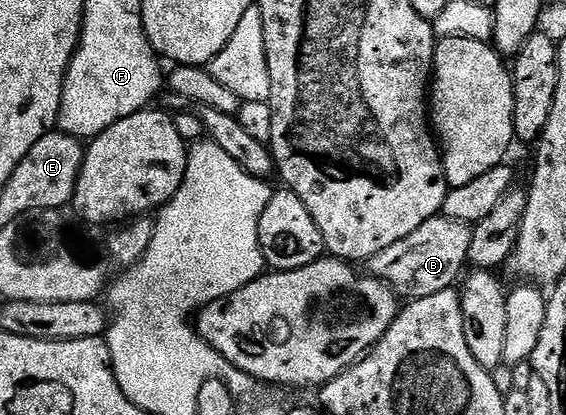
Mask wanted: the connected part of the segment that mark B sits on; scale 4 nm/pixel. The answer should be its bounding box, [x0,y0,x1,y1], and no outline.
[366,217,472,300]

